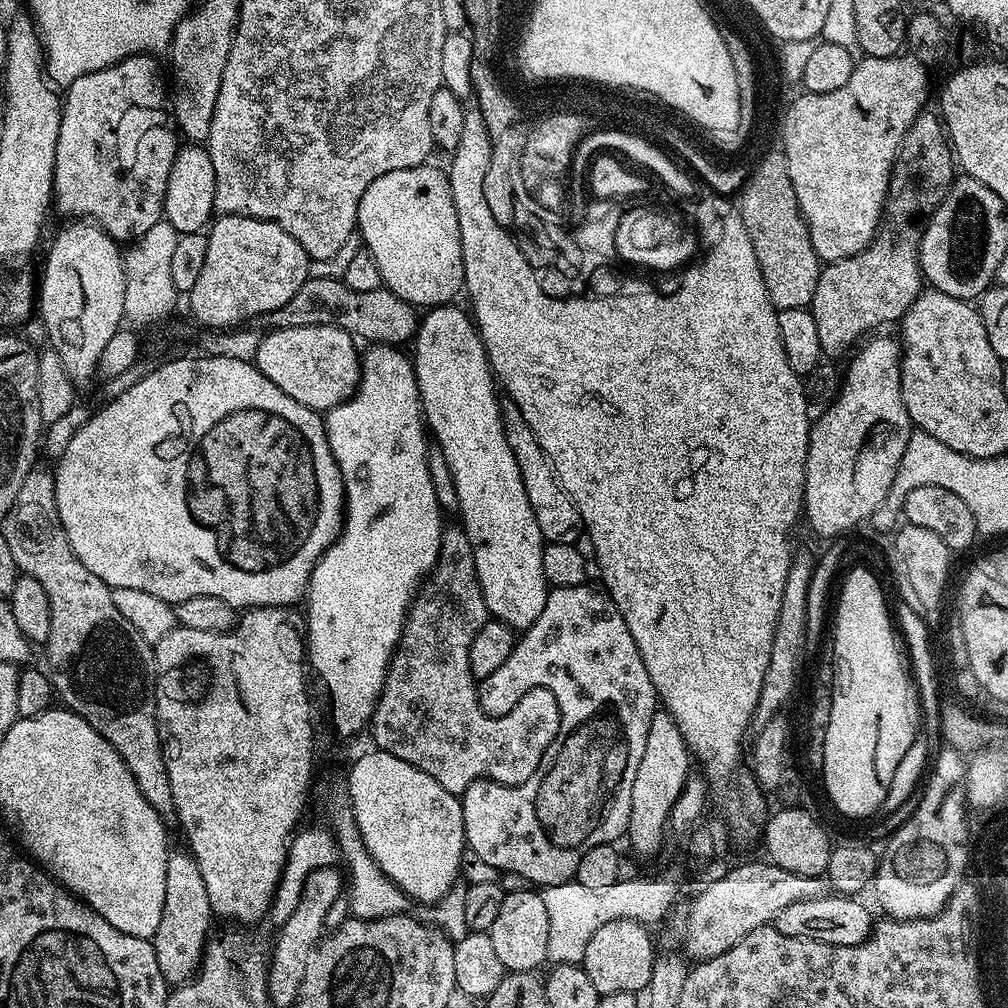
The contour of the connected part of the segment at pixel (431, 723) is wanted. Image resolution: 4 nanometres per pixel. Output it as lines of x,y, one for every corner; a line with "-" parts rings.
445,527
444,537
440,540
440,556
436,560
436,565
428,573
428,579
420,585
420,591
416,593
415,598
412,600
412,605
408,608
408,617
404,623
404,629
400,635
396,652
392,656
392,661
388,667
388,673
384,679
384,688
380,691
376,708
372,712
370,732
372,728
372,740
376,743
373,745
379,751
394,754
394,758
402,758
402,762
410,762
410,766
418,766
418,770
430,774
430,778
434,778
434,782
440,783
446,790
457,794
463,794
475,780
493,780
499,784
506,785
526,782
526,778
530,778
530,774
534,774
534,770
538,770
538,762
542,762
542,754
546,754
549,746
556,741
556,735
560,729
558,698
554,698
554,694
550,694
550,690
545,688
539,689
538,697
540,696
540,700
529,699
527,701
527,704
529,703
528,708
524,708
525,706
517,707
515,713
511,716
487,716
482,710
480,699
478,698
478,681
470,670
470,642
474,642
474,634
478,634
478,630
482,630
482,626
489,618
488,607
482,594
482,586
478,582
478,570
474,562
474,549
470,546
468,535
464,533
463,527

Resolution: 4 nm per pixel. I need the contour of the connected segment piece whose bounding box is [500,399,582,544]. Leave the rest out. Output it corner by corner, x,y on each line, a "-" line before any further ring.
505,399
500,405
500,413
504,415
504,433
506,442
518,462
518,470
522,474
522,486
526,486
526,498
530,498
530,510
534,510
534,518
538,521
538,530
542,530
545,541
549,544
574,544
582,531
580,515
574,502
566,494
566,490
556,480
556,472
547,454
538,446
538,438
534,438
534,430
530,430
530,422
522,418
515,402

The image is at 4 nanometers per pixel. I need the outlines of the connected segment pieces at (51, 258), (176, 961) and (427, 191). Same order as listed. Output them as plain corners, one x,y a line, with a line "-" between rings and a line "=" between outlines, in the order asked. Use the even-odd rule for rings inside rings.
68,222
64,229
57,234
52,240
52,245
48,248
48,257
44,260
44,277
41,278
40,284
38,280
38,316
44,319
44,332
48,335
48,344
50,348
56,352
58,358
61,359
62,366
65,367
66,374
69,375
76,386
82,386
88,379
96,376
96,363
98,362
98,354
102,354
106,342
110,342
110,338
114,338
116,331
125,323
126,317
124,307
126,306
126,274
124,273
124,257
122,248
117,241
113,240
99,224
95,222
=
187,850
169,851
166,862
166,902
162,902
162,922
158,922
152,945
158,954
158,970
169,986
187,984
200,970
204,950
210,939
214,917
210,906
210,894
206,894
206,882
202,882
202,870
=
425,162
416,168
407,168
406,170
394,170
390,174
382,174
382,178
378,178
374,182
370,182
370,186
366,190
366,194
362,194
360,205
358,206
358,214
356,215
356,223
358,225
358,236
364,239
363,247
374,258
374,262
378,262
378,270
380,271
380,279
383,287
388,288
398,298
402,298
405,302
413,306
439,306
455,301
456,295
461,295
464,288
464,259
462,258
462,242
460,241
460,231
458,230
458,214
454,210
454,198
450,194
450,182
448,181
447,171
443,167
431,168
431,163

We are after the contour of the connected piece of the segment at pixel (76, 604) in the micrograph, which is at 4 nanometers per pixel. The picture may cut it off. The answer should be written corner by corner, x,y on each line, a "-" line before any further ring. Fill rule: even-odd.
34,466
30,474
26,474
26,482
22,482
22,490
18,490
18,498
14,506
6,514
2,522
2,535
14,554
19,571
30,578
38,578
42,582
42,590
46,590
46,598
50,602
50,634
46,651
48,651
47,671
52,677
55,695
62,699
63,707
69,712
78,714
98,730
118,750
118,754
132,774
134,782
138,782
138,790
142,796
158,810
158,814
168,818
176,811
170,790
170,774
166,774
164,748
160,744
160,728
156,725
156,654
153,645
122,614
118,614
118,606
114,606
112,589
98,574
86,570
82,562
78,562
78,554
70,546
70,538
66,538
66,530
62,526
62,518
58,518
56,505
56,478
51,471
41,466

